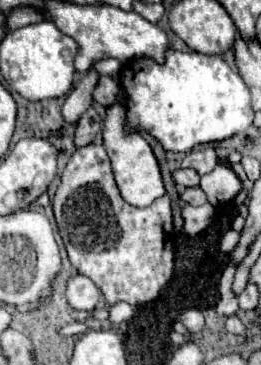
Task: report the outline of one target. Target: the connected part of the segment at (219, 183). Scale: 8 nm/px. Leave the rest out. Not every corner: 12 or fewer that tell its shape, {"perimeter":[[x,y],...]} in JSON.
{"perimeter":[[217,164],[201,176],[201,190],[213,206],[235,198],[241,180],[229,166]]}

